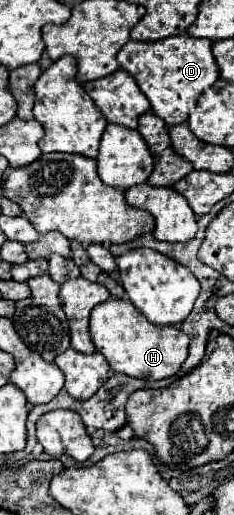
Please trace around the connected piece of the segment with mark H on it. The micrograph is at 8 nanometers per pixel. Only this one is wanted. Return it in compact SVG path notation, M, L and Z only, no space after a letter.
M107 299L91 311L91 339L109 367L137 379L165 379L179 371L187 359L189 337L173 325L153 325L129 299Z

